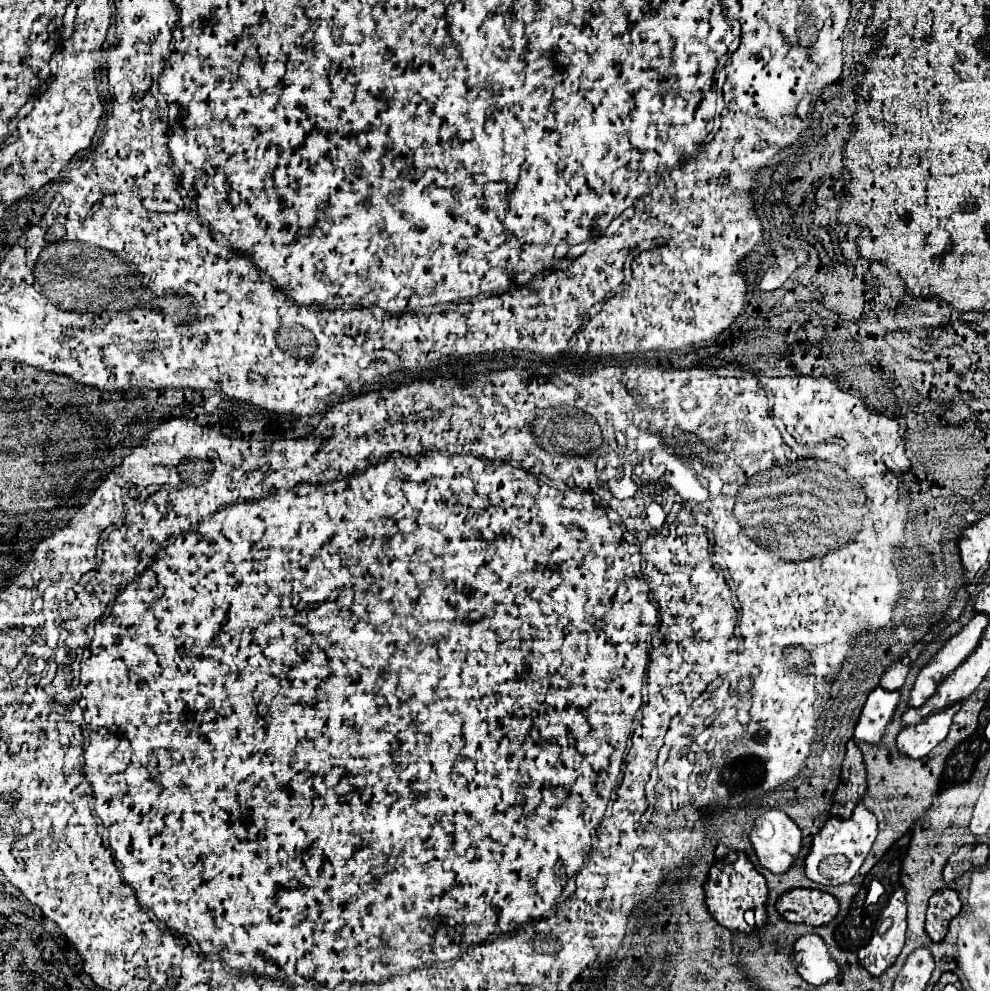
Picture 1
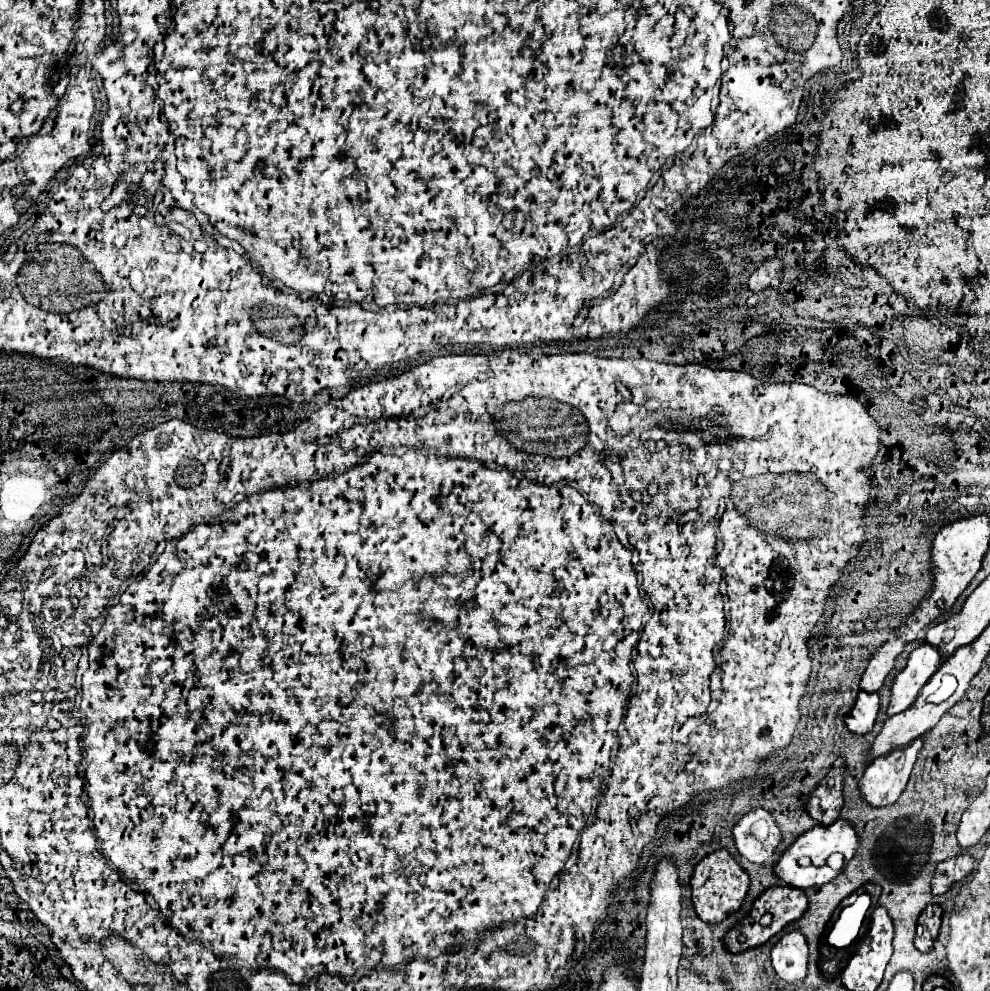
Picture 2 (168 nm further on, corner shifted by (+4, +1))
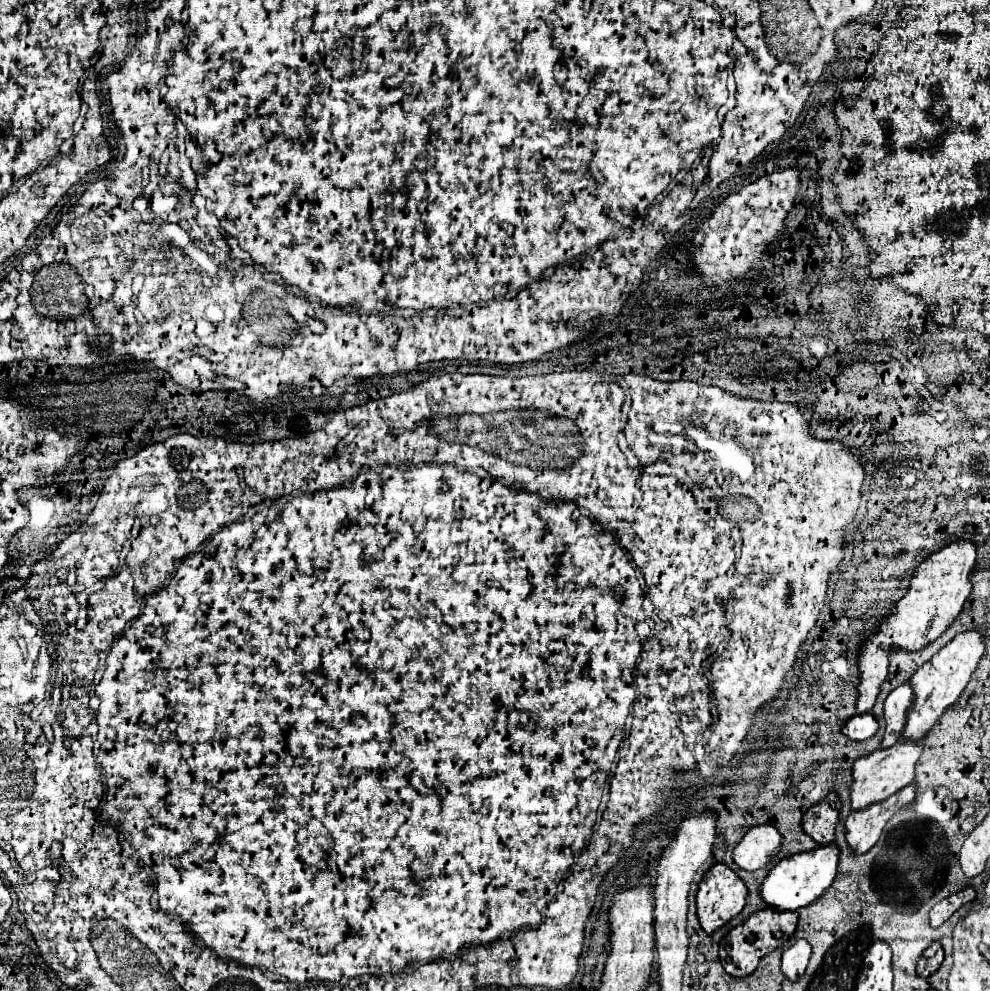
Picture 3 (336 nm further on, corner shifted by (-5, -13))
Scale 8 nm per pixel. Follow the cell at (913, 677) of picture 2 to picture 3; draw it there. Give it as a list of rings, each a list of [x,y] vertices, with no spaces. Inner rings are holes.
[[[903,683],[899,685],[897,689],[893,689],[889,693],[889,697],[885,699],[885,721],[887,721],[887,727],[885,727],[885,737],[883,737],[883,743],[881,747],[891,747],[899,741],[901,737],[901,731],[905,727],[905,721],[907,721],[907,709],[913,705],[913,691],[911,691],[911,683]]]

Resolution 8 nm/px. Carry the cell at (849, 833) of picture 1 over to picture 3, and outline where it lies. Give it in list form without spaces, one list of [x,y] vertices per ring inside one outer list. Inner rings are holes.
[[[835,843],[821,845],[813,851],[789,855],[781,859],[767,875],[767,879],[761,885],[761,897],[767,905],[783,911],[797,911],[813,901],[817,901],[835,881],[837,877],[837,865],[839,865],[839,847]]]

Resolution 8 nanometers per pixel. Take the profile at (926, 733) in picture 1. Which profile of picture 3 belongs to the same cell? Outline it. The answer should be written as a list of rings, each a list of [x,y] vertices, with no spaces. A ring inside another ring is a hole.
[[[909,783],[907,787],[899,789],[895,795],[891,795],[889,799],[869,805],[865,809],[853,811],[849,815],[849,819],[845,821],[845,829],[847,829],[847,843],[851,843],[851,847],[857,853],[867,851],[867,847],[873,847],[877,843],[877,839],[881,837],[881,831],[885,827],[885,823],[903,807],[911,805],[915,801],[915,793],[917,793],[917,785]]]

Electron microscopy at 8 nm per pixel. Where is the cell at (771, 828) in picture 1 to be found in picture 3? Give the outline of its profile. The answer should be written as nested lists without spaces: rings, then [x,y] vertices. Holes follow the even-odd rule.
[[[773,825],[751,827],[733,851],[735,863],[745,871],[759,871],[781,851],[781,835]]]

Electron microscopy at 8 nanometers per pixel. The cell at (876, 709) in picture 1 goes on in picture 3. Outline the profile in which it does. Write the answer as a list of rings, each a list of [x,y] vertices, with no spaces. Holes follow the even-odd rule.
[[[857,713],[851,719],[847,719],[847,723],[843,727],[843,733],[853,741],[865,741],[865,739],[873,737],[877,733],[877,729],[879,729],[879,723],[877,723],[875,715]]]

